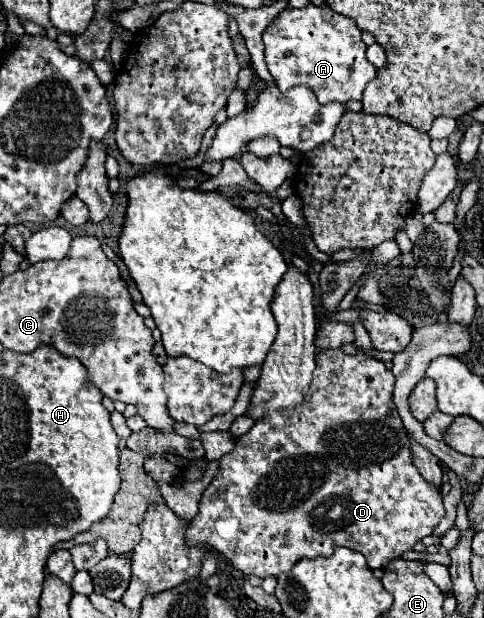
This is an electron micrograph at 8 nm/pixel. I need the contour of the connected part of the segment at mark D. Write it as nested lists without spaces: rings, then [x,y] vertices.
[[[341,349],[319,351],[315,357],[315,365],[317,367],[313,371],[313,381],[309,385],[309,391],[305,393],[303,401],[295,409],[277,411],[277,413],[261,417],[255,423],[255,427],[251,427],[245,435],[235,439],[233,451],[219,459],[219,471],[209,483],[209,487],[203,491],[203,497],[199,501],[199,513],[191,519],[185,531],[185,545],[191,547],[191,545],[207,543],[211,549],[221,553],[237,571],[265,579],[265,577],[279,577],[281,573],[289,573],[291,567],[303,557],[333,555],[335,547],[349,547],[353,551],[359,551],[365,555],[369,569],[383,569],[389,561],[399,559],[405,551],[411,551],[417,541],[433,533],[437,523],[445,515],[445,509],[443,509],[439,489],[433,483],[425,481],[421,473],[417,471],[417,467],[411,465],[409,435],[405,427],[401,425],[401,417],[391,399],[393,385],[395,385],[393,373],[381,361],[373,361],[371,357],[365,357],[363,353],[345,355]]]

